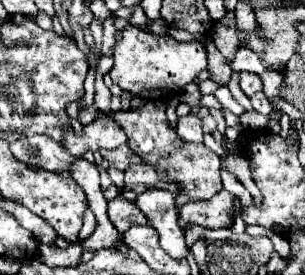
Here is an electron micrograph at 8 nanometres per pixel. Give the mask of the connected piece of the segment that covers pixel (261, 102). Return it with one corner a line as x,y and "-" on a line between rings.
256,92
250,100
252,100
252,108
254,108
256,112
260,112
260,114
264,114
264,116
268,116
268,114
272,112
272,106
270,106
268,98
264,96
264,92

